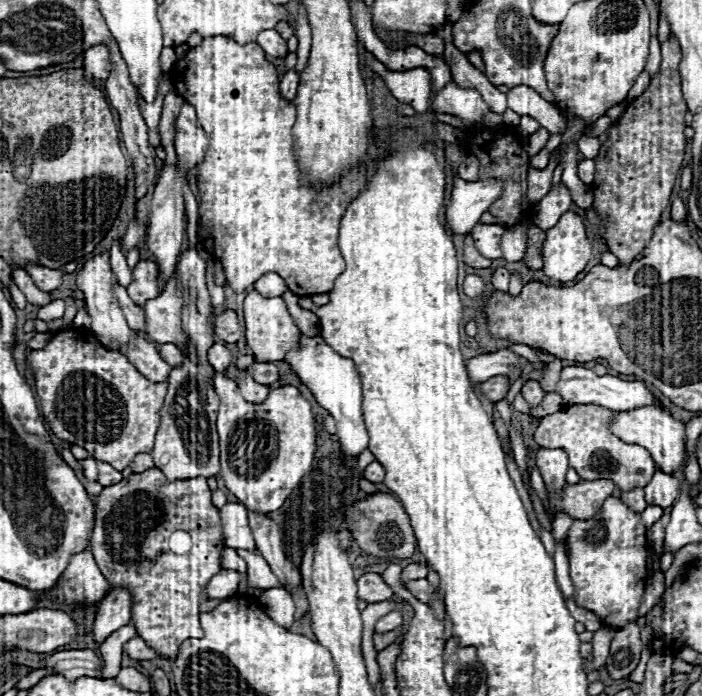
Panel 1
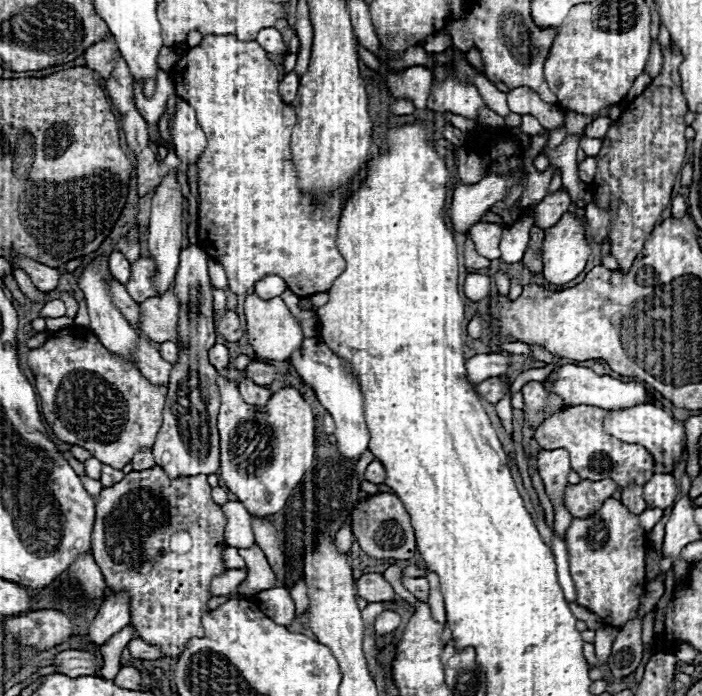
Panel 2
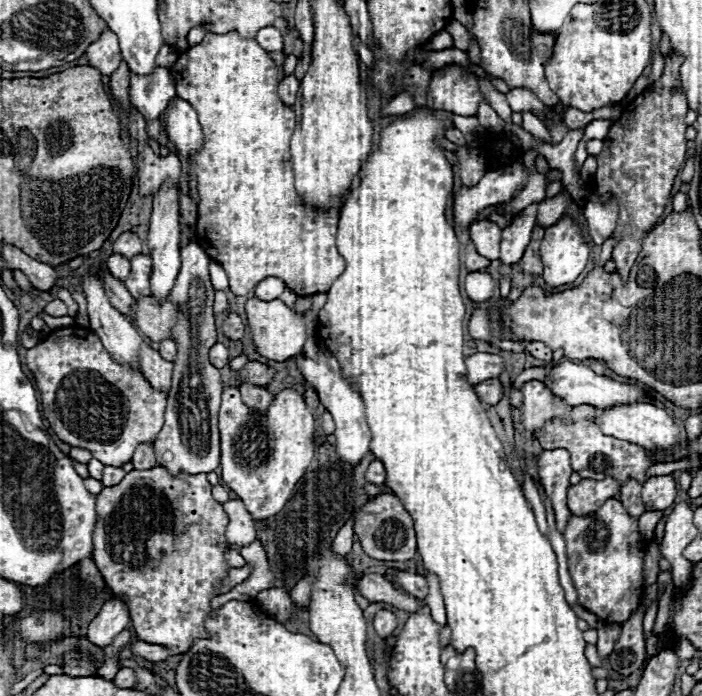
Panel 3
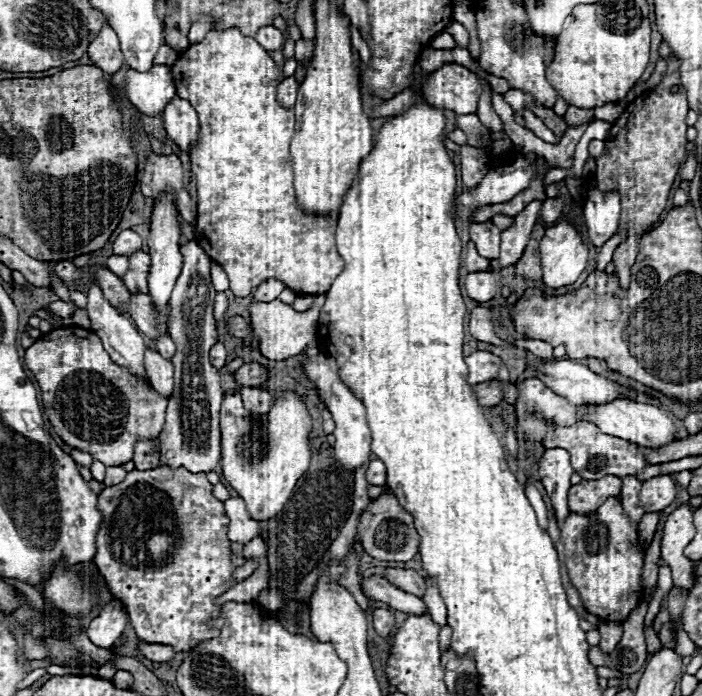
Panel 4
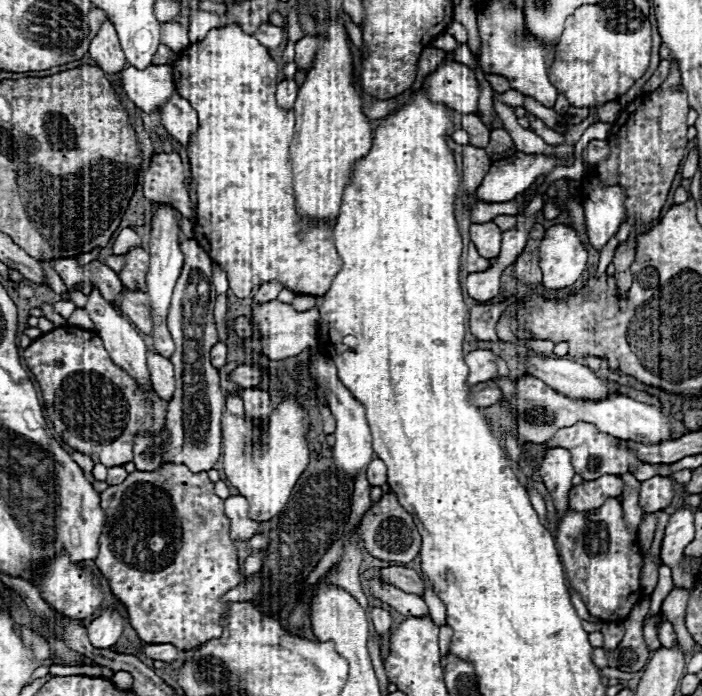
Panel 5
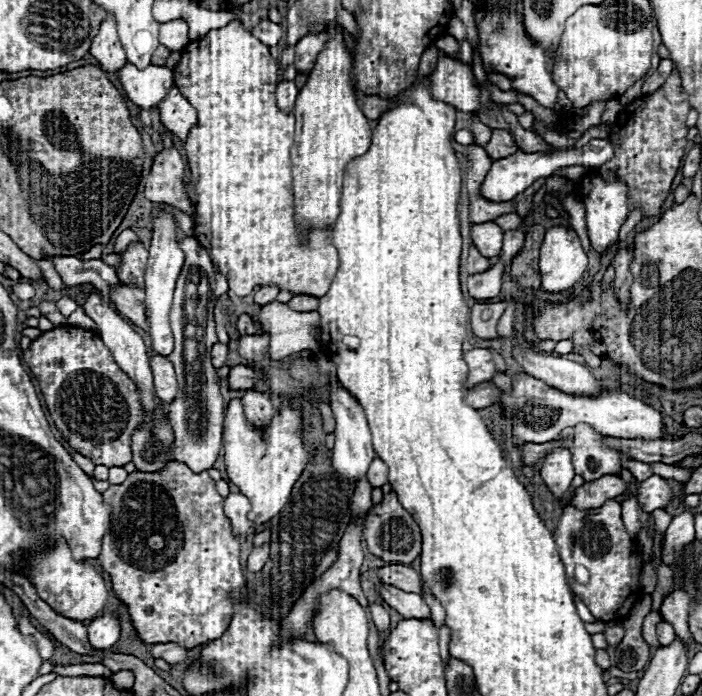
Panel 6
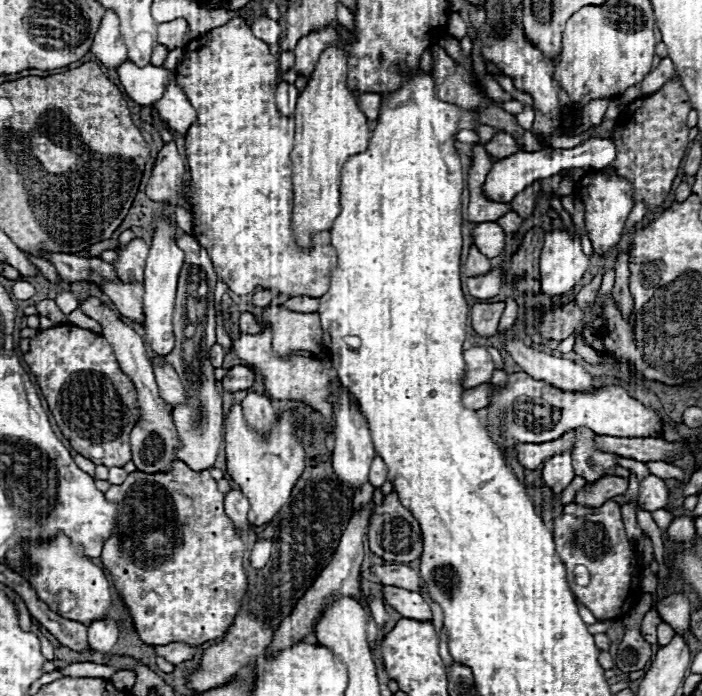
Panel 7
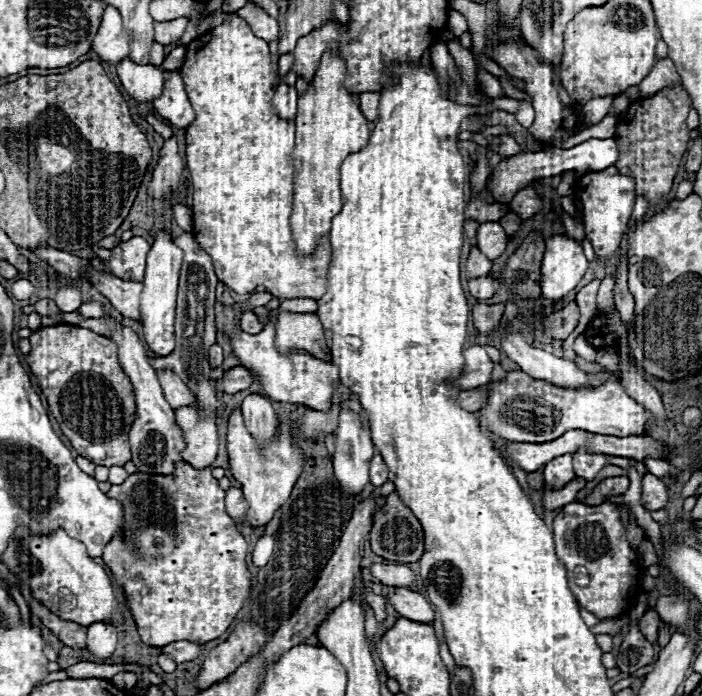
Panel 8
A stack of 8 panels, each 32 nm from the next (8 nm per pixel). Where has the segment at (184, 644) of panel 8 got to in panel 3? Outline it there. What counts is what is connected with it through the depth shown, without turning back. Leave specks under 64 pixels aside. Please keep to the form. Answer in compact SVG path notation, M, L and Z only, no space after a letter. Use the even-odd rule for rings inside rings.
M142 640L134 642L132 650L134 650L134 656L142 656L142 658L152 660L152 662L162 662L162 660L168 660L172 656L168 648L158 646L158 644L148 644L148 642L142 642Z

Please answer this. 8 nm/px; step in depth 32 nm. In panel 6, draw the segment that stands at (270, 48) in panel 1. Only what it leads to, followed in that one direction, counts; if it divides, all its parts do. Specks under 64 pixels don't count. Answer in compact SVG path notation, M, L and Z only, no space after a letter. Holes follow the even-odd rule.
M260 20L260 22L254 26L252 34L254 34L258 40L262 40L266 46L278 46L278 42L282 40L284 30L282 30L282 26L278 26L278 24L270 22L270 20Z

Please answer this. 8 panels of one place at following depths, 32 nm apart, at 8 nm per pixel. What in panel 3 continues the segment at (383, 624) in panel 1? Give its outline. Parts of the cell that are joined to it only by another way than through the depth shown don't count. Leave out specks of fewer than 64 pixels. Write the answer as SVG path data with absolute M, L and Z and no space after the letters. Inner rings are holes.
M376 614L374 616L374 628L376 628L376 634L392 634L392 630L396 628L398 620L394 614Z

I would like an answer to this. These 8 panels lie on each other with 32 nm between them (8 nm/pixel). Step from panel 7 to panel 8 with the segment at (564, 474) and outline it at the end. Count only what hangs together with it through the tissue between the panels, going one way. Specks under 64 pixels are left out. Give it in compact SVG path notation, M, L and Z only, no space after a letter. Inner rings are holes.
M572 454L556 456L544 466L544 480L550 484L554 490L564 488L570 480L574 480L574 470L572 470Z

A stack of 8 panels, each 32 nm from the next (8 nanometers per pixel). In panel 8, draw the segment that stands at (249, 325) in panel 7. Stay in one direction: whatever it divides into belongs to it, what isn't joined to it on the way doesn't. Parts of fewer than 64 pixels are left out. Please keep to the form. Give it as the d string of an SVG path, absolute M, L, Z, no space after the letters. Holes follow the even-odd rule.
M244 312L240 318L240 326L248 334L258 334L264 328L264 322L254 312Z

